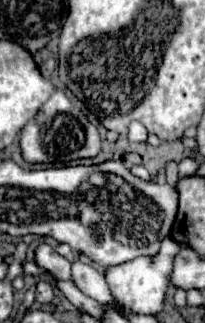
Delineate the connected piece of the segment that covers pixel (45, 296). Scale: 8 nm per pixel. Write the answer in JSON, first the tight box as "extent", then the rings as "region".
{"extent":[36,282,54,304],"region":[[[38,282],[36,286],[36,302],[40,304],[50,304],[54,298],[54,290],[52,290],[52,284],[50,282]]]}

